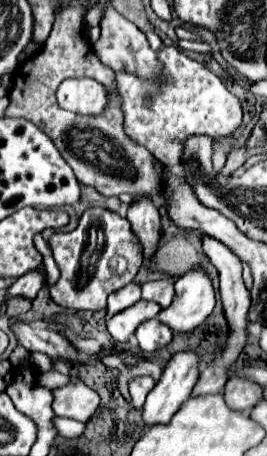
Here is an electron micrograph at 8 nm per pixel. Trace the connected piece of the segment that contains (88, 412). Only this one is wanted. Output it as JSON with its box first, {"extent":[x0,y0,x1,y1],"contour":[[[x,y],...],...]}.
{"extent":[54,377,100,423],"contour":[[[72,377],[72,383],[54,391],[54,413],[58,417],[70,417],[82,423],[88,423],[100,405],[96,391],[86,387],[78,377]]]}

